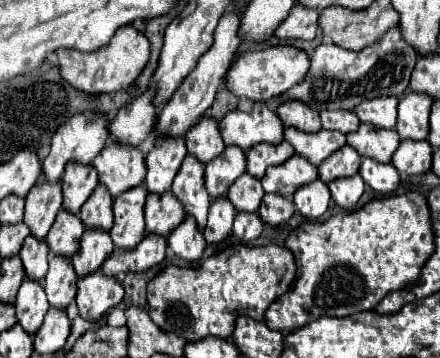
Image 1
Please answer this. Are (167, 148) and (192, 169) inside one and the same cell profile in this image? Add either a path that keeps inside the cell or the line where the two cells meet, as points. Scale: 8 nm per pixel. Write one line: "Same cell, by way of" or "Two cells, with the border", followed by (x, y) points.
Two cells, with the border (171, 190), (173, 181), (188, 154)

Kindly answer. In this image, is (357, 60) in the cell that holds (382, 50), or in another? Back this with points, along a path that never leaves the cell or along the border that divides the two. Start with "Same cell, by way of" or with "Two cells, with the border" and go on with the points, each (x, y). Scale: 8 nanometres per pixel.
Same cell, by way of (372, 59)

